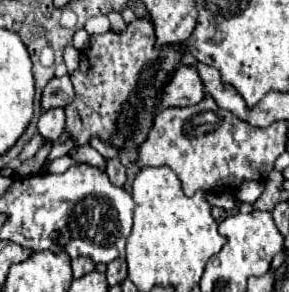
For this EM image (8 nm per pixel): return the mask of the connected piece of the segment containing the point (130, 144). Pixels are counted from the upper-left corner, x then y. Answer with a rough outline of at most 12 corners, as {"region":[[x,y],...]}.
{"region":[[147,17],[91,35],[69,73],[69,155],[139,151],[187,43]]}

